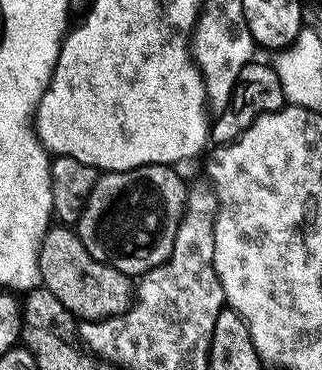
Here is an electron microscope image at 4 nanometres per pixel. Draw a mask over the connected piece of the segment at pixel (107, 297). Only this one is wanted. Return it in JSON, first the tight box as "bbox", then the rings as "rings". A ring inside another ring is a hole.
{"bbox":[39,225,131,320],"rings":[[[65,225],[50,226],[39,249],[39,273],[45,271],[41,286],[46,287],[78,320],[100,319],[123,315],[131,302],[131,287],[126,276],[101,264],[81,244],[76,230]],[[45,251],[53,251],[53,259],[45,259]]]}

